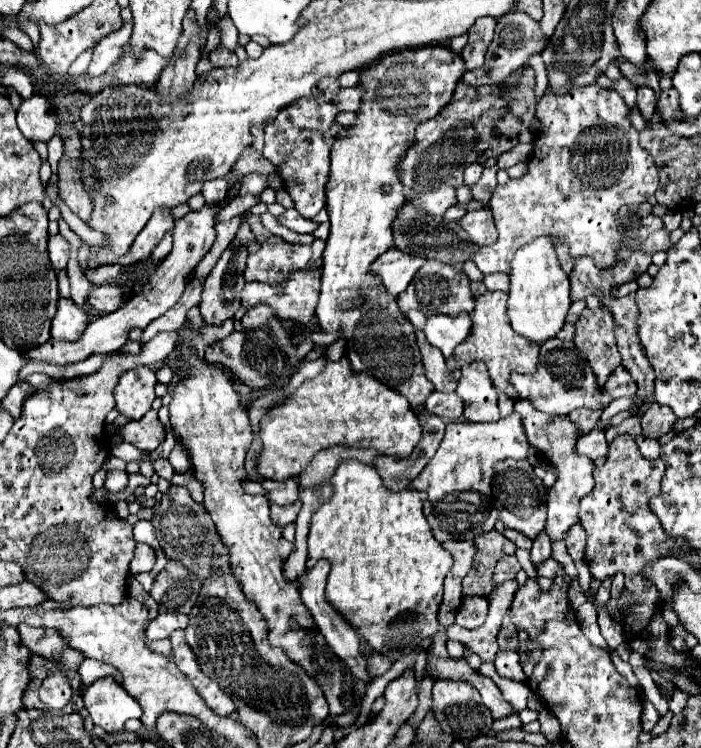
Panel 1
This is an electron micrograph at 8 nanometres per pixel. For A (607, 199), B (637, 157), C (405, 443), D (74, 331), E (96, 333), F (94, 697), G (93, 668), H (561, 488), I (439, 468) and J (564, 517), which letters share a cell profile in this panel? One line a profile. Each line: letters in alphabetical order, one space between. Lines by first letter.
A B
C
D
E
F
G
H J
I

